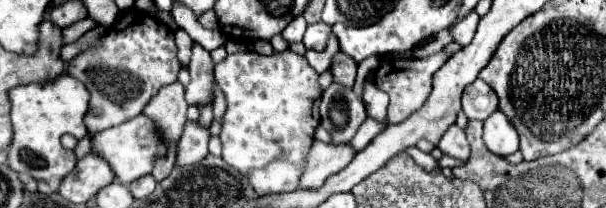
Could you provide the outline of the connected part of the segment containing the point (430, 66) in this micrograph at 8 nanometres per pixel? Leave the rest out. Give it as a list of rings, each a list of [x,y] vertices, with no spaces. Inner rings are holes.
[[[439,51],[439,53],[429,55],[425,59],[393,59],[393,61],[387,61],[375,69],[377,87],[381,91],[385,91],[391,99],[387,123],[395,125],[395,123],[405,121],[413,111],[417,111],[427,101],[427,95],[431,93],[431,77],[439,67],[445,65],[447,59],[449,59],[449,53]]]

